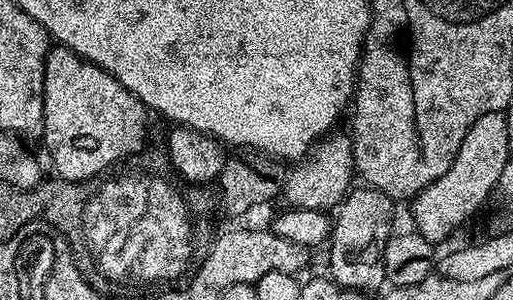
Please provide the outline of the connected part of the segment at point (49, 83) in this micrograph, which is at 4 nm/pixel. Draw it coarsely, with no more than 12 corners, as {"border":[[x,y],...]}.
{"border":[[54,44],[43,138],[58,178],[92,182],[145,145],[145,104]]}

